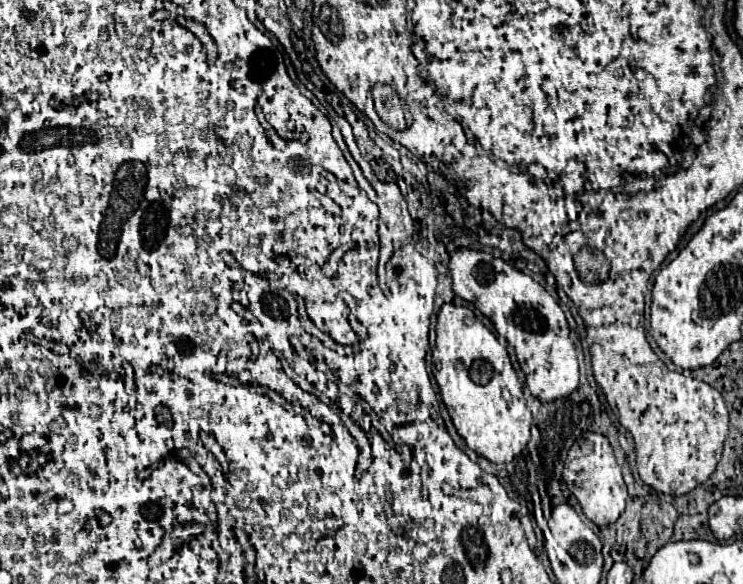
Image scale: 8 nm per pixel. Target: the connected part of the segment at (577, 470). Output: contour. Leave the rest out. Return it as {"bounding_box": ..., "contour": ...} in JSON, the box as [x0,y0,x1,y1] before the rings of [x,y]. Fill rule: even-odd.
{"bounding_box":[563,432,627,526],"contour":[[[585,432],[569,450],[565,468],[563,468],[563,480],[567,488],[575,494],[575,498],[581,504],[583,514],[597,526],[609,526],[613,524],[625,510],[627,504],[627,486],[621,476],[621,468],[615,460],[613,448],[609,440],[603,434]]]}

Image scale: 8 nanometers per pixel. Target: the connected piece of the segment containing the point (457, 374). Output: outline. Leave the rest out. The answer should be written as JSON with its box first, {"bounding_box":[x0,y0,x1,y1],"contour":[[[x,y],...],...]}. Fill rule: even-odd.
{"bounding_box":[432,304,533,464],"contour":[[[443,304],[437,314],[436,346],[432,357],[441,362],[441,368],[437,368],[433,376],[438,384],[441,399],[453,420],[453,426],[457,428],[457,434],[465,440],[465,444],[489,462],[501,464],[515,458],[529,442],[529,428],[533,418],[525,406],[521,382],[511,366],[507,348],[499,344],[495,334],[483,326],[483,322],[473,314],[473,310]]]}

